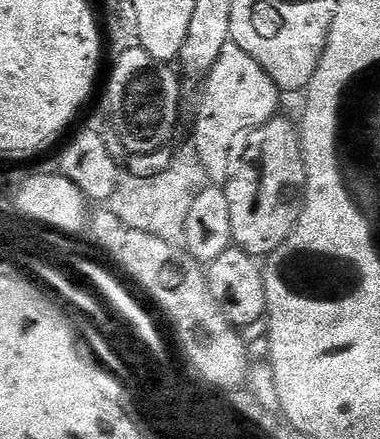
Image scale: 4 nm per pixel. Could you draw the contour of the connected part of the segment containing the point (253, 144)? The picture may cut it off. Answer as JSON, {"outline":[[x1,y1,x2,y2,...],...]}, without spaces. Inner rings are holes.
{"outline":[[278,114,248,133,249,145,235,164,235,171,224,185,231,206,233,243,247,254,264,258,295,230,305,204,305,163,301,153,301,134,296,123]]}

